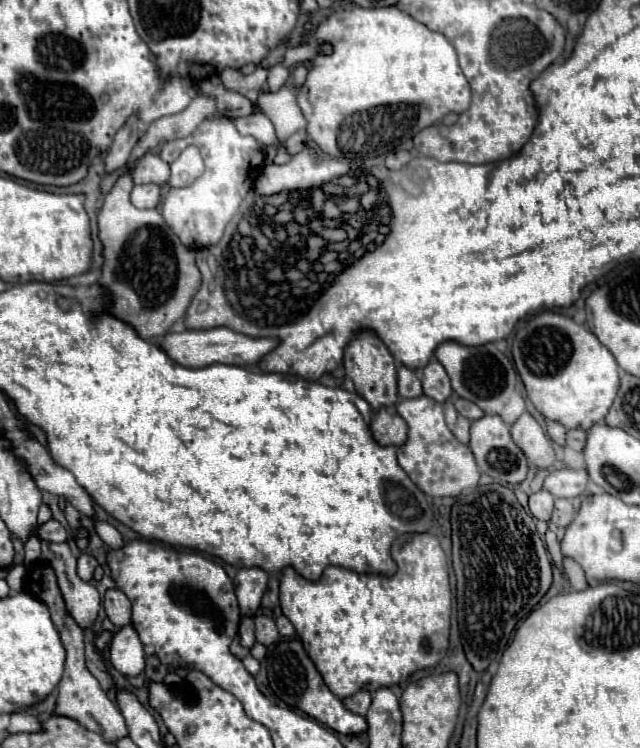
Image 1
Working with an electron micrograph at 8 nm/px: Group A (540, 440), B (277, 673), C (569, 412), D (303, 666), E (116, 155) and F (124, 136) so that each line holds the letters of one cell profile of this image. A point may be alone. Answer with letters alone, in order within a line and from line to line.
A
B D
C
E F

